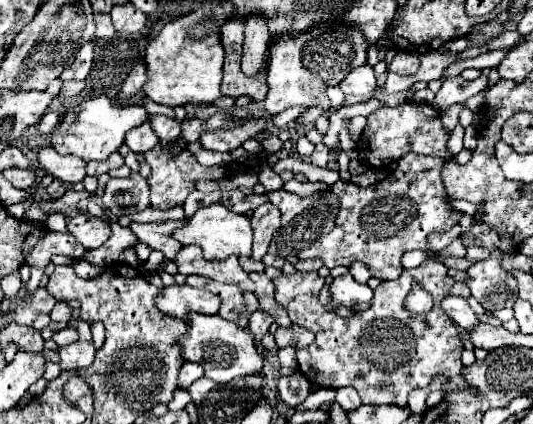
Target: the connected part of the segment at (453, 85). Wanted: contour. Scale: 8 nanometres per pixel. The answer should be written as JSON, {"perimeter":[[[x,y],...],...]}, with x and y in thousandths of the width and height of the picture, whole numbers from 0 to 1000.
{"perimeter":[[[867,177],[837,182],[837,186],[829,191],[826,215],[818,219],[814,243],[818,243],[818,252],[822,252],[826,262],[833,262],[833,257],[841,257],[848,243],[874,238],[878,229],[904,219],[912,205],[916,205],[916,182],[912,182],[912,177],[904,177],[904,182],[889,186],[889,191],[874,191]]]}

